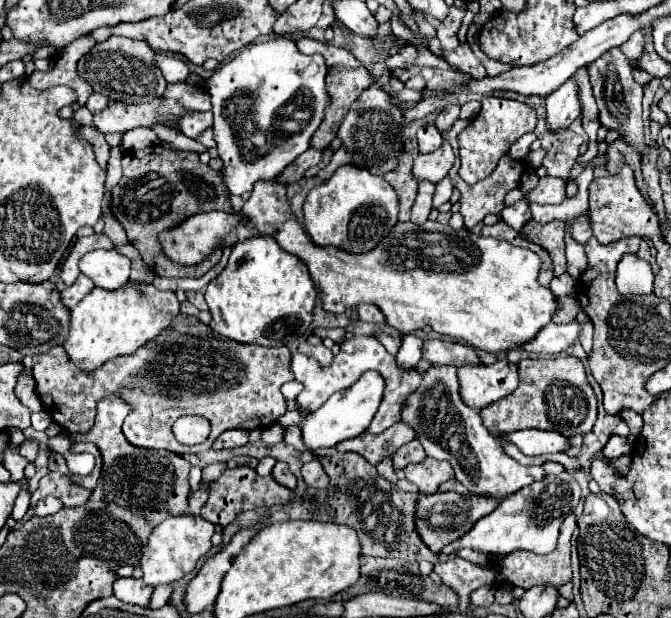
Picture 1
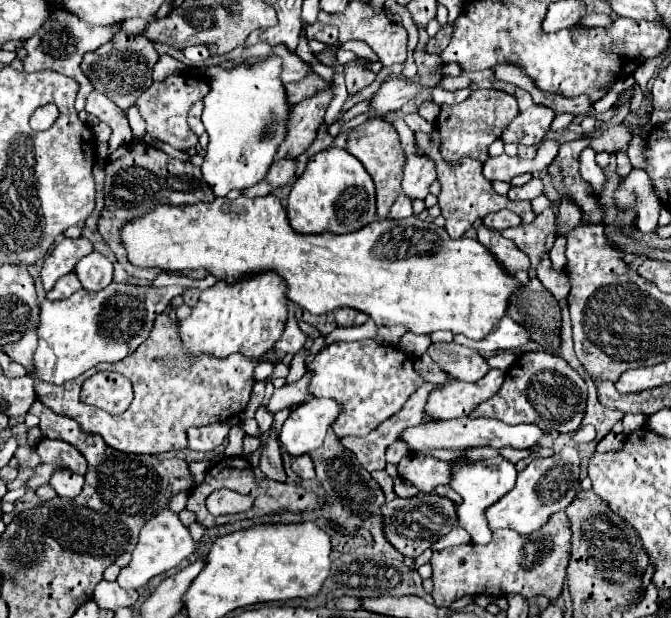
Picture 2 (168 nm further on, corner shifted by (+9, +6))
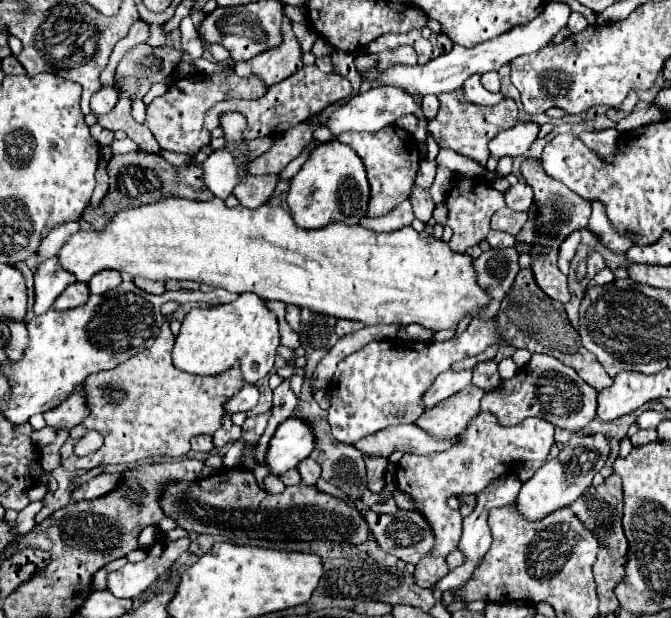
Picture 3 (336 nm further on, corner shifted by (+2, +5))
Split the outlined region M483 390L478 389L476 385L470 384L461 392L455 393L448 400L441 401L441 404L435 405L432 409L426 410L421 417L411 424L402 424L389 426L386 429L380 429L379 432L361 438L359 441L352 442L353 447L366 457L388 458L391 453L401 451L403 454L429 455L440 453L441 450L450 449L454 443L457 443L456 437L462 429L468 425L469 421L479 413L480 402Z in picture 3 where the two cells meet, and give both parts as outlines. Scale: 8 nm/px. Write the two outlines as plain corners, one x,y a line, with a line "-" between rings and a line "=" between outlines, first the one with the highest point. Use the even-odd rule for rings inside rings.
467,385
448,400
426,410
415,423
430,436
438,437
438,440
454,439
479,413
483,395
486,395
485,392
476,385
=
416,423
389,426
386,429
380,429
379,432
361,438
359,441
352,442
353,447
366,457
383,457
388,458
391,453
401,451
403,454
429,455
440,453
441,450
450,449
457,443
457,439
438,440
438,437
430,436
427,432
417,427

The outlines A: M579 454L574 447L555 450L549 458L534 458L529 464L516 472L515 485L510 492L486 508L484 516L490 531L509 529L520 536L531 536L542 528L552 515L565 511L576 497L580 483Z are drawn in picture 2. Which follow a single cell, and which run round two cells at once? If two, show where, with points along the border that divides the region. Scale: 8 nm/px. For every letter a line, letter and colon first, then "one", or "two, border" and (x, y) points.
A: one

